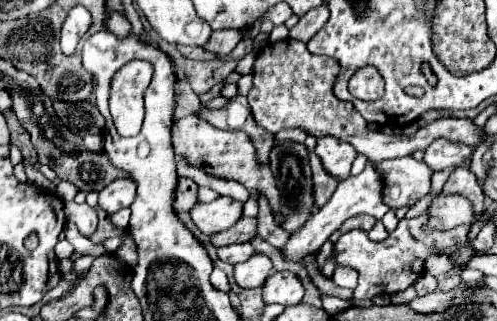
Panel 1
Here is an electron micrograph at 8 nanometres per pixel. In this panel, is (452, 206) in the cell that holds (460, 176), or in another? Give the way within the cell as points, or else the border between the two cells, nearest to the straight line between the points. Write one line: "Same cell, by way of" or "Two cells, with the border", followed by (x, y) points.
Two cells, with the border (442, 192), (442, 194), (445, 194), (446, 196), (464, 197), (466, 200), (468, 200), (470, 206), (472, 206), (473, 213), (479, 217)

